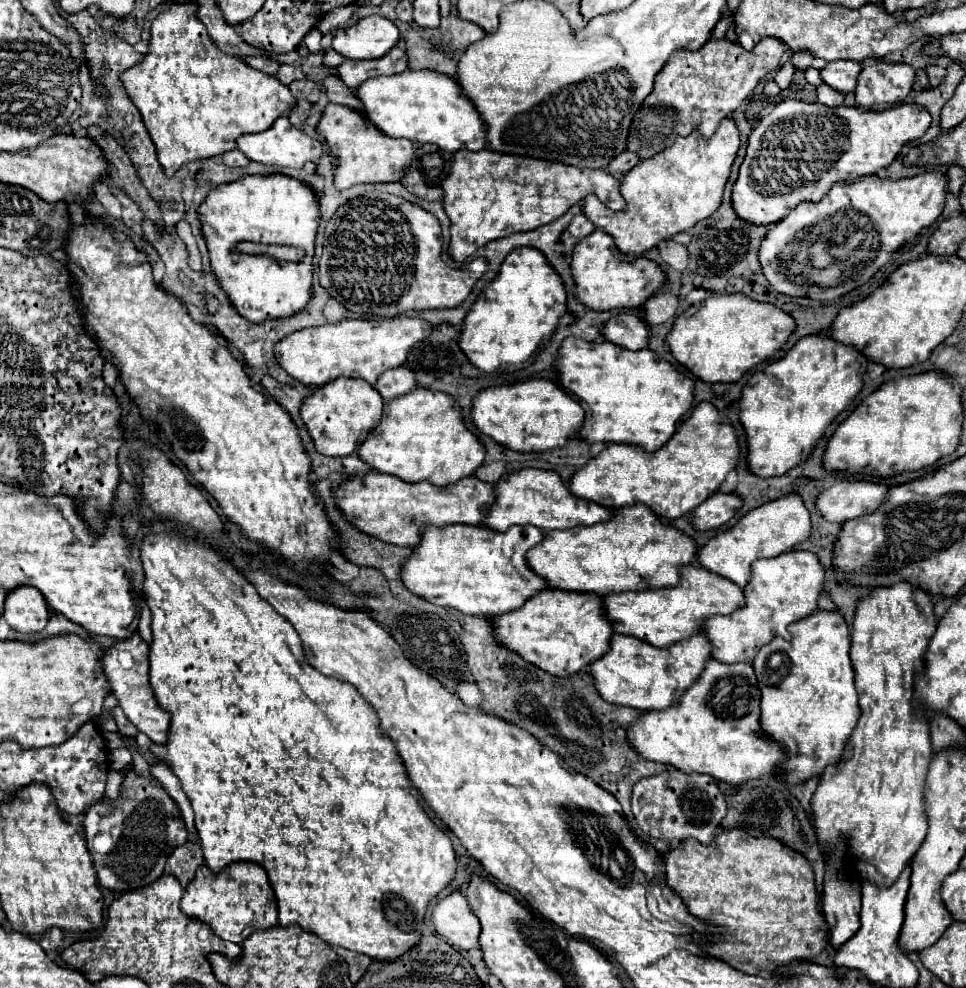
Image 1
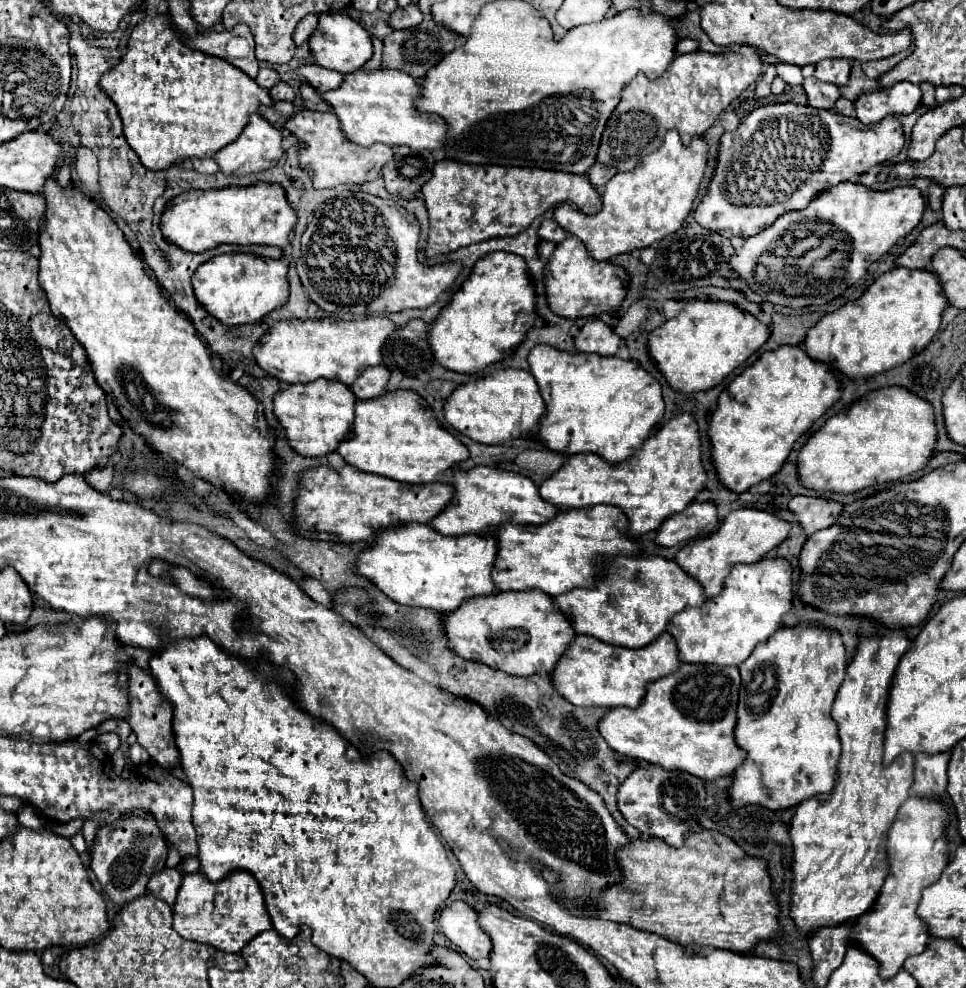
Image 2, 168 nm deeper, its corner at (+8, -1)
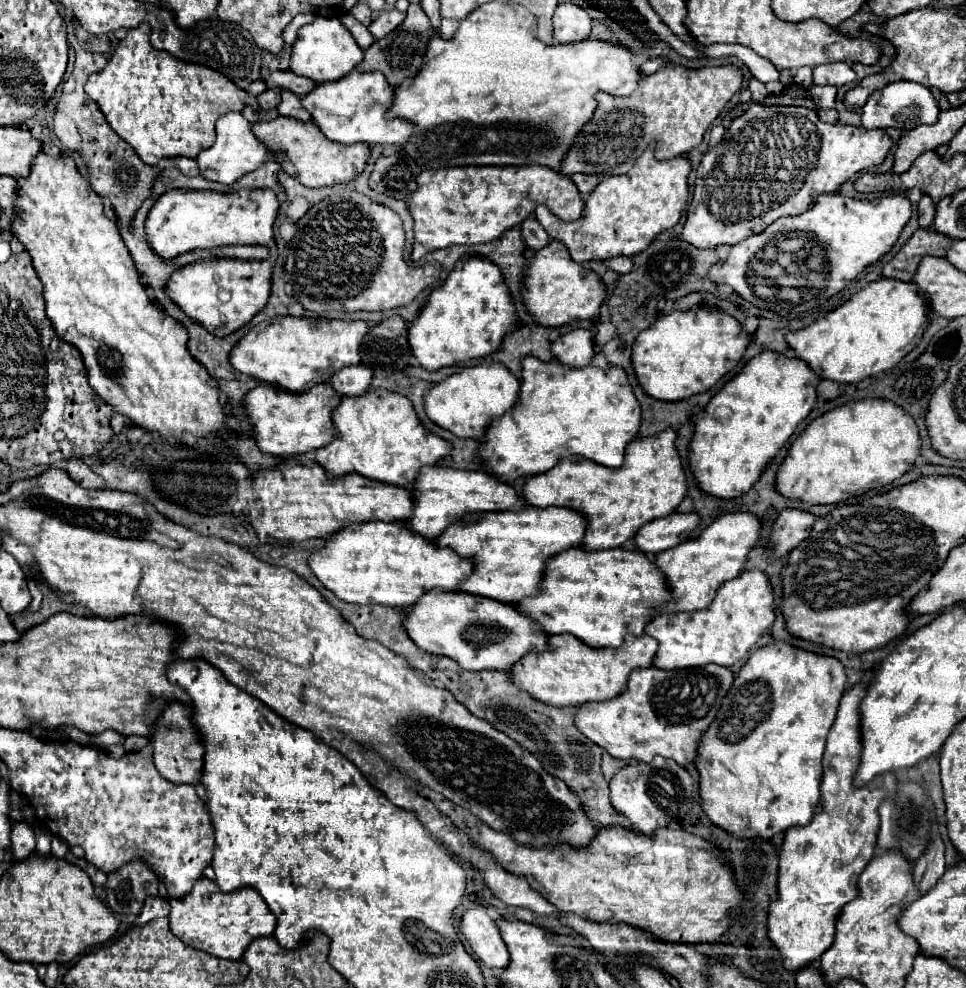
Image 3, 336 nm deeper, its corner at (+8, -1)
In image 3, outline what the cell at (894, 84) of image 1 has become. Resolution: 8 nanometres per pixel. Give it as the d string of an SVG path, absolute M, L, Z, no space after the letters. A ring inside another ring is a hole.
M892 82L886 88L874 92L862 108L862 126L864 128L898 128L912 130L920 124L936 122L940 108L930 92L930 88L916 82Z

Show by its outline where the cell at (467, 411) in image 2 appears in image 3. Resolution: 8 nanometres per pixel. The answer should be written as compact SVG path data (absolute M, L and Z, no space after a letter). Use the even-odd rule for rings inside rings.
M494 362L466 366L460 372L448 376L446 380L434 384L434 388L424 394L424 412L434 424L438 424L444 430L450 430L460 438L480 440L490 420L502 416L516 404L518 390L518 378L514 378L504 364Z

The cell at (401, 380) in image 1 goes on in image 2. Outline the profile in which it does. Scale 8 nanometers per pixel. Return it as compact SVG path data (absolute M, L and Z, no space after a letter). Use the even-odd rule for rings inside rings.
M372 366L362 372L362 376L350 386L358 400L370 400L384 394L390 380L390 370L386 366Z

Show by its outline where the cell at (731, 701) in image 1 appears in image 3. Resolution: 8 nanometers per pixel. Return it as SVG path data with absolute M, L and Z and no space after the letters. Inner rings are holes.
M708 664L704 668L684 668L684 670L634 670L632 678L628 678L628 690L620 694L620 698L612 698L612 702L588 702L588 706L580 706L574 714L574 726L592 742L602 746L614 758L634 758L640 762L652 762L654 756L672 758L680 766L692 764L696 758L698 742L708 724L714 720L720 700L726 696L732 686L732 672L724 666Z

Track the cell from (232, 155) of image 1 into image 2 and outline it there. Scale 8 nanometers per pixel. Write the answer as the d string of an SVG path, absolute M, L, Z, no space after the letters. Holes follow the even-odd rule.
M192 158L192 164L194 164L194 170L202 172L202 174L216 174L216 172L220 172L220 166L216 166L216 160L212 160L212 158L206 158L206 160Z

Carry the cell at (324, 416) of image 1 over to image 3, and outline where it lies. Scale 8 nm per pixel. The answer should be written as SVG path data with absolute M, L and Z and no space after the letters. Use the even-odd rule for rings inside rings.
M330 384L312 386L312 390L306 392L288 392L278 386L256 386L252 388L244 400L242 408L244 414L250 420L250 426L254 428L254 440L258 442L258 448L272 456L294 456L304 452L314 452L322 446L326 446L332 440L334 426L332 426L332 410L340 404L340 394L334 392Z

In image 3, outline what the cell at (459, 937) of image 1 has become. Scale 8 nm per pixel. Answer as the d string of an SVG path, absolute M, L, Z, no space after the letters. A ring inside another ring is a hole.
M472 908L466 910L460 922L460 932L470 944L474 956L490 966L490 968L506 968L510 962L510 954L506 944L498 932L496 922L488 916L486 908Z

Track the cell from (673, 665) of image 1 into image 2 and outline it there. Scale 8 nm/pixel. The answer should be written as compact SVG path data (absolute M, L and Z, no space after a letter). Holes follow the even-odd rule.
M578 634L568 646L566 654L560 658L552 672L552 682L556 690L576 706L602 706L602 708L636 708L646 696L648 684L670 676L680 670L678 646L672 634L662 634L656 642L632 650L622 646L612 646L600 642L598 638L588 638Z

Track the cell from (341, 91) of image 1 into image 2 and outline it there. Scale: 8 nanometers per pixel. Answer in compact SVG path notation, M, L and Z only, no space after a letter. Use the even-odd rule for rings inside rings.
M308 82L302 84L300 94L302 94L302 98L304 98L304 106L306 106L306 108L318 110L318 112L330 112L330 110L332 110L332 106L328 106L328 102L324 102L324 98L322 98L316 90L312 90L312 86L308 86Z

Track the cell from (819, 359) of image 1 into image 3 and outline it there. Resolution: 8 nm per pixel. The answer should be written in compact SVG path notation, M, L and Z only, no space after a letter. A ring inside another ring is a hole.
M764 350L752 358L722 390L704 406L702 414L694 420L694 436L690 440L688 466L694 474L696 486L714 498L736 498L750 490L750 486L760 478L766 464L782 448L782 444L794 434L800 420L804 420L816 402L818 376L808 370L808 364L800 358L786 358L784 354Z

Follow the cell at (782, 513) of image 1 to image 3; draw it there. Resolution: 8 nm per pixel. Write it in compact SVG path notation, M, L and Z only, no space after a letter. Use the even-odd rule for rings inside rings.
M734 512L716 518L696 540L678 544L666 552L660 552L654 562L666 576L668 588L672 590L672 602L660 612L694 612L706 608L718 588L736 578L746 562L746 554L760 540L760 520L750 512Z

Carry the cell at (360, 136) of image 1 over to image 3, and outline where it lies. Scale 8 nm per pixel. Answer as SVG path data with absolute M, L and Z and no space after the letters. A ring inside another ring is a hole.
M278 116L268 122L252 124L252 132L272 154L286 154L290 164L294 166L296 180L308 188L324 188L324 186L350 182L364 170L370 158L368 144L332 142L324 138L324 134L312 122L298 122L292 118Z

